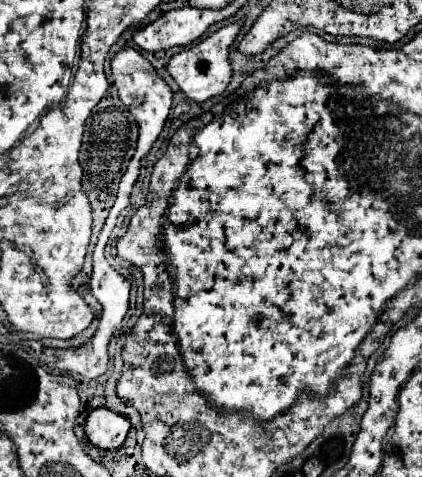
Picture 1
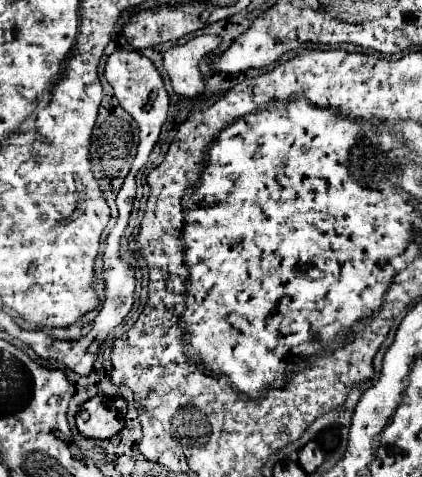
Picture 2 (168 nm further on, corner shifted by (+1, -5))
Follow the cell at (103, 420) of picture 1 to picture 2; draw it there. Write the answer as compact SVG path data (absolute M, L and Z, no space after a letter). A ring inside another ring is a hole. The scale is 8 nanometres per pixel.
M98 395L80 407L76 415L76 425L86 439L110 439L118 431L122 431L124 417L126 409L120 397L108 399Z

